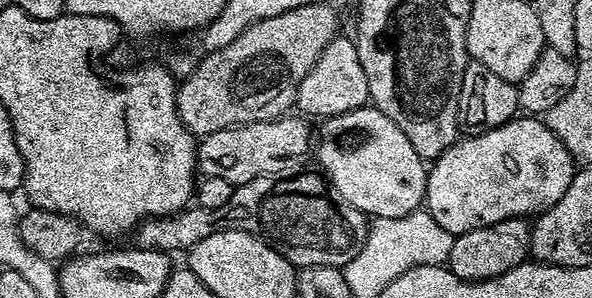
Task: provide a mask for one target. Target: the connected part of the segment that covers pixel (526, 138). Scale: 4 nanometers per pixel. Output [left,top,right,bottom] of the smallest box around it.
[424,114,575,236]

